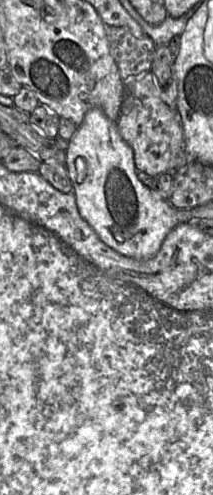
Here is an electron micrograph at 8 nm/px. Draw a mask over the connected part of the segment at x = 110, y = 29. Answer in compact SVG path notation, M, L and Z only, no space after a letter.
M105 24L104 29L111 55L124 83L151 69L156 46L147 34L143 32L141 37L137 37L126 27Z

